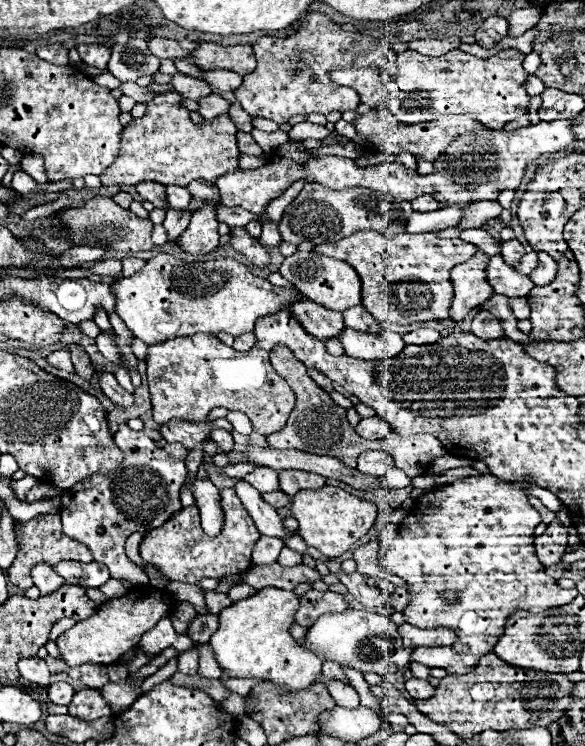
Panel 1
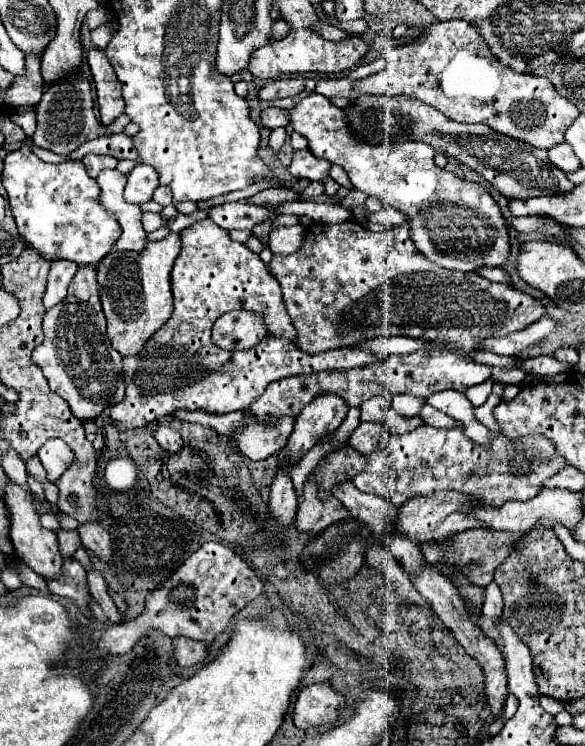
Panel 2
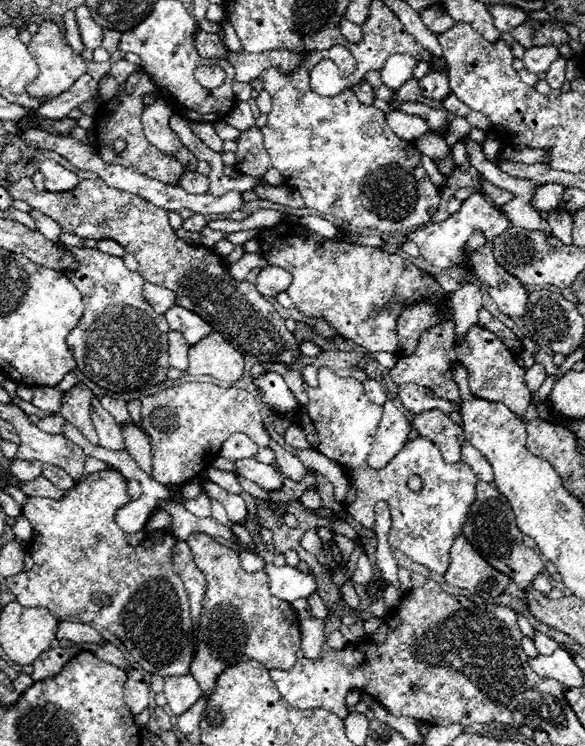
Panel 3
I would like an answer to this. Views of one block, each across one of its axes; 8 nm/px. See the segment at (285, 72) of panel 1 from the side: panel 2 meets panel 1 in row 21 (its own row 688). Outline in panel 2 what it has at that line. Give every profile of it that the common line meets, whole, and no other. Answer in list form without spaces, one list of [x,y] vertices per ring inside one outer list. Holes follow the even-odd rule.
[[[312,684],[300,690],[294,704],[294,724],[310,728],[328,724],[338,718],[338,708],[344,706],[344,696],[334,692],[328,684]]]

